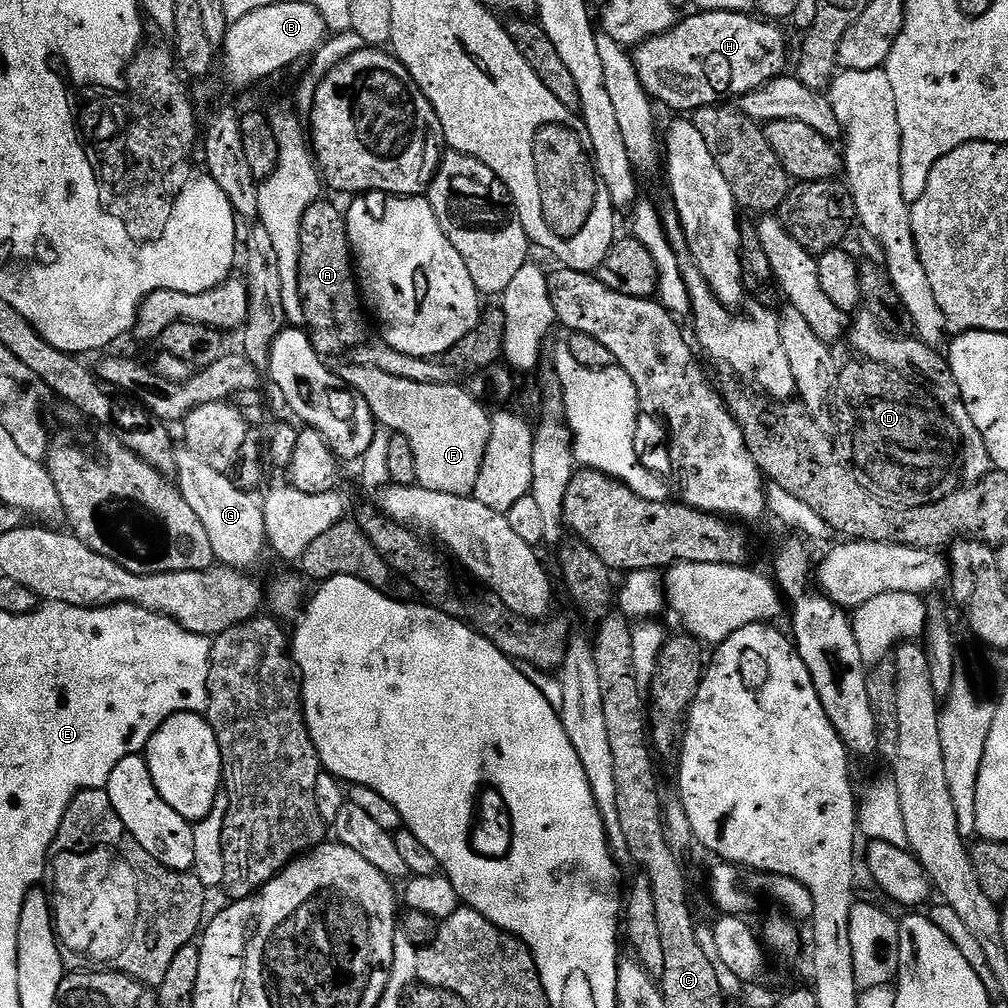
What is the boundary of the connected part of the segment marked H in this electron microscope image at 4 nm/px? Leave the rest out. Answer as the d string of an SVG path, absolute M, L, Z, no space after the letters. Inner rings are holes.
M693 11L693 16L681 19L666 34L650 38L635 45L631 53L632 62L638 72L642 86L655 101L673 108L676 114L692 114L696 109L719 105L720 96L739 98L753 92L766 82L776 79L789 67L788 40L779 23L767 19L755 20L755 15L747 12L706 12Z

